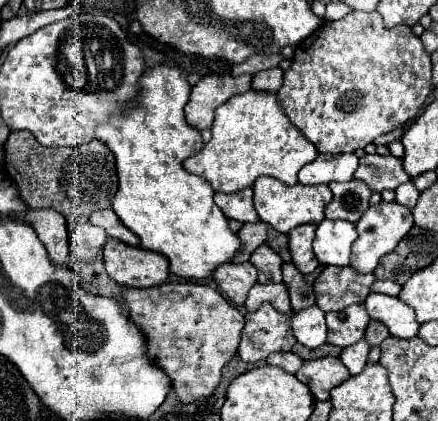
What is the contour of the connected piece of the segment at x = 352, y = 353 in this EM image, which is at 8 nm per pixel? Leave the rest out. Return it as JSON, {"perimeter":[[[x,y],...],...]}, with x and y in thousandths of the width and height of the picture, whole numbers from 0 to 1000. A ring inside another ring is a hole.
{"perimeter":[[[822,808],[822,812],[785,827],[776,841],[776,855],[808,893],[808,888],[822,888],[831,879],[836,855],[840,855],[840,836],[845,836],[845,822],[836,817],[836,808]]]}

